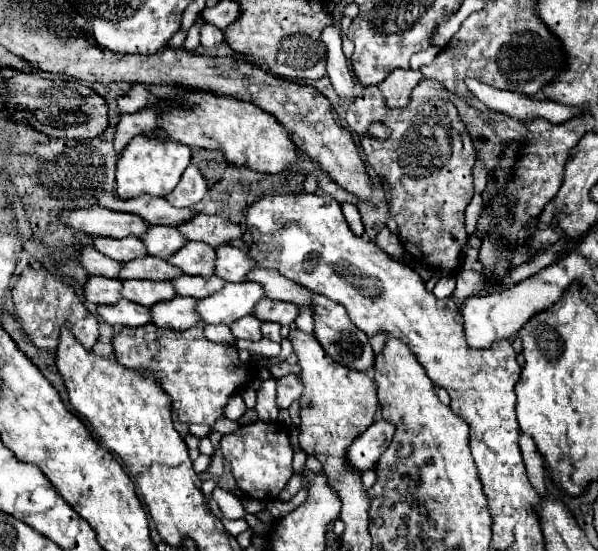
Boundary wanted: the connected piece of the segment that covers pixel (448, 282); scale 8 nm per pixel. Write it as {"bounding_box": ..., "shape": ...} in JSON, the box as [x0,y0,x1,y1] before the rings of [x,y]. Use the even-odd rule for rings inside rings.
{"bounding_box":[433,277,455,299],"shape":[[[441,277],[433,289],[433,295],[437,299],[447,299],[455,291],[455,279],[453,277]]]}

